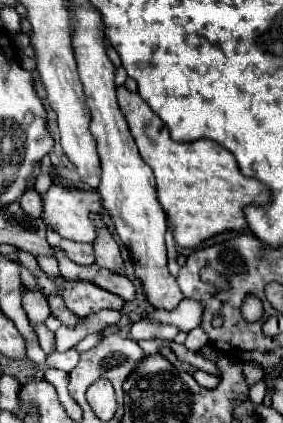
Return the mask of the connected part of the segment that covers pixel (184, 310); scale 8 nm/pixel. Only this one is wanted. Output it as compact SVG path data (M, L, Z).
M185 298L181 302L181 306L175 308L175 312L153 312L153 314L149 314L149 318L175 324L175 326L183 328L185 332L197 328L201 324L201 316L203 316L203 304L197 300L189 300L189 298Z

